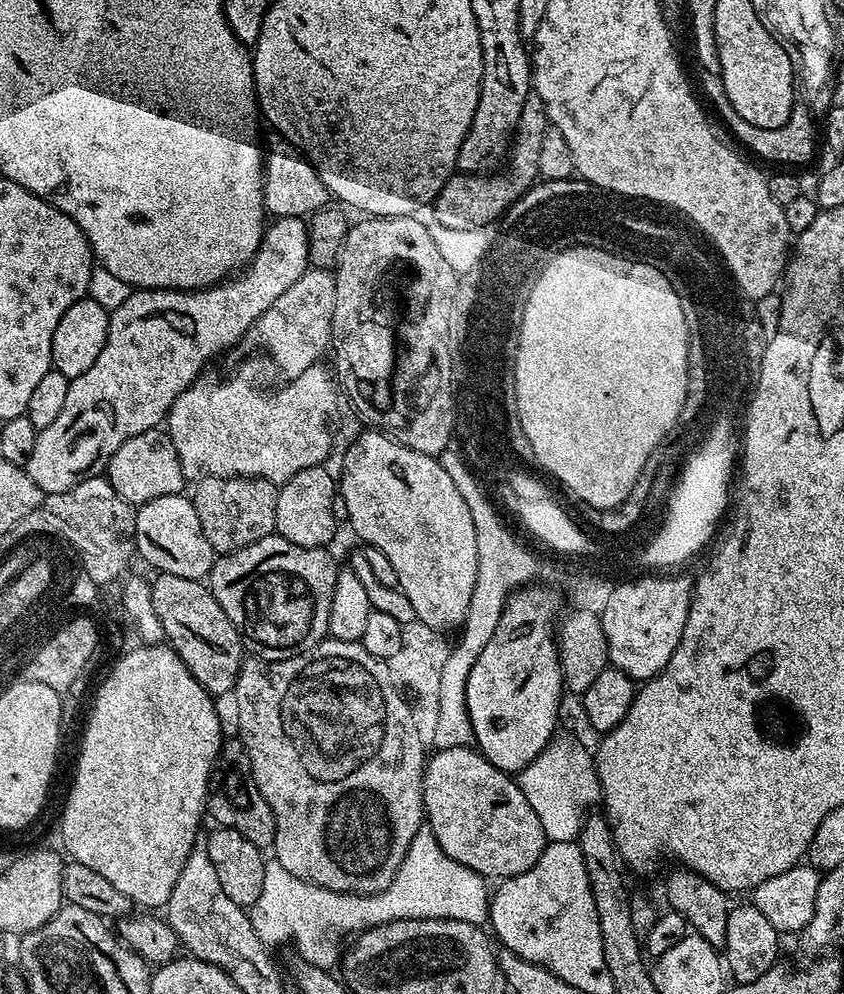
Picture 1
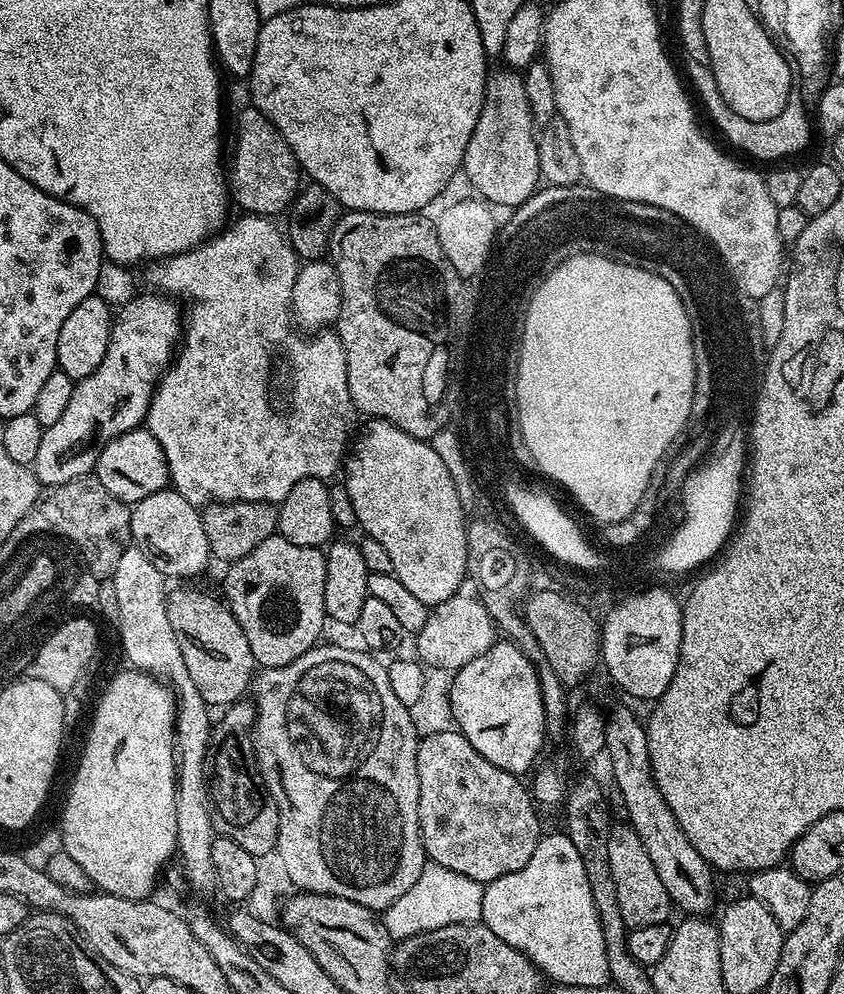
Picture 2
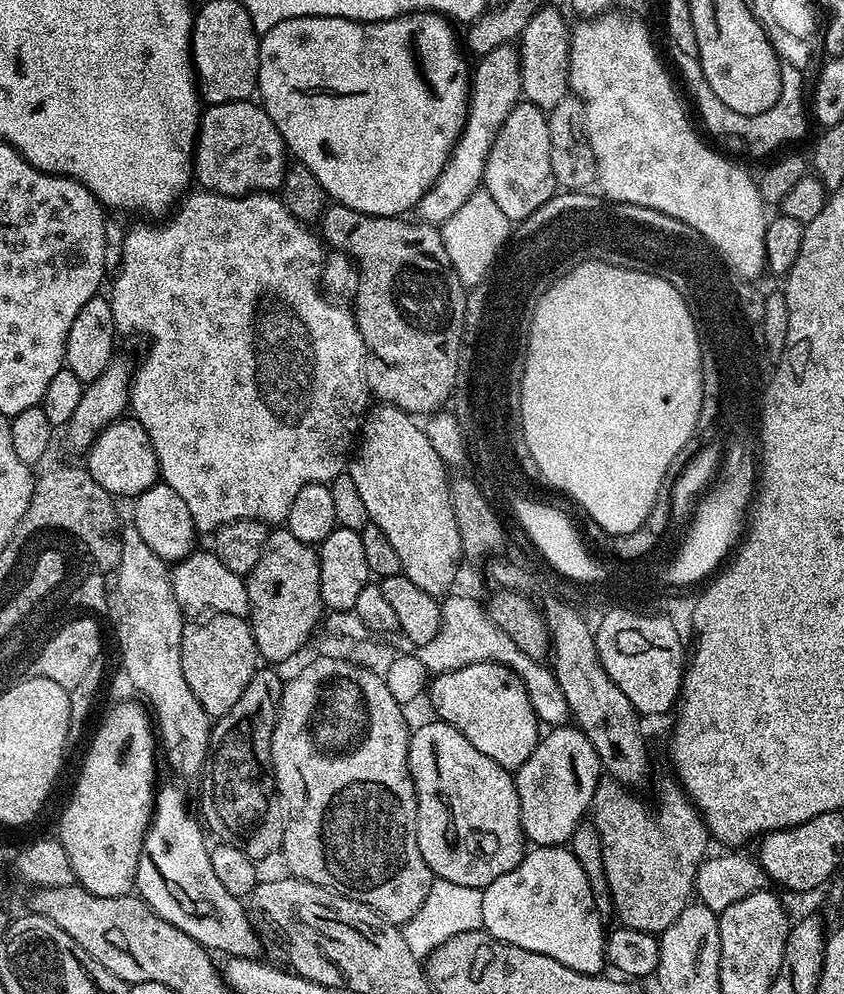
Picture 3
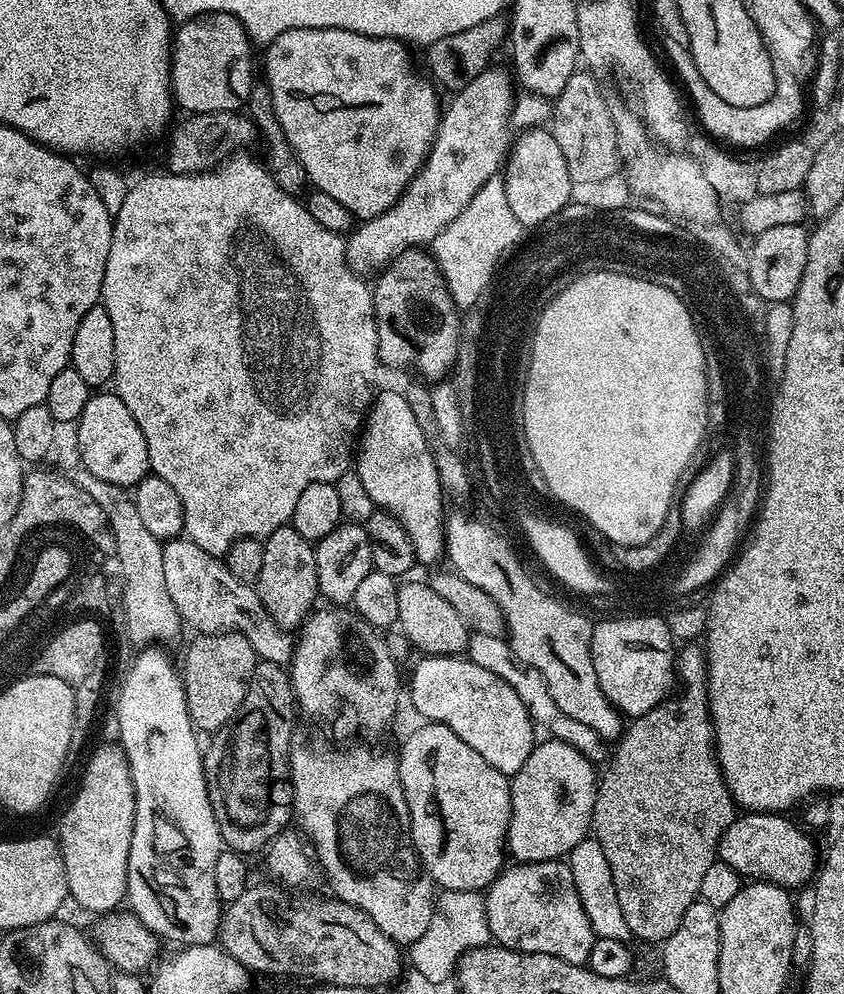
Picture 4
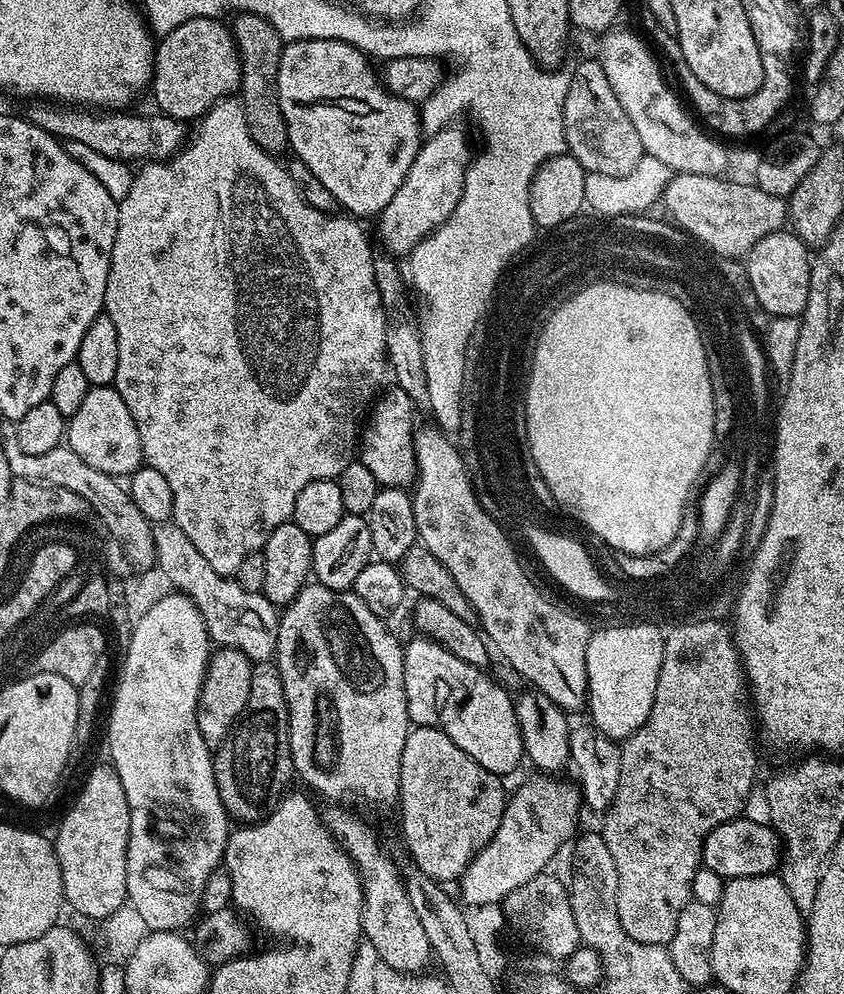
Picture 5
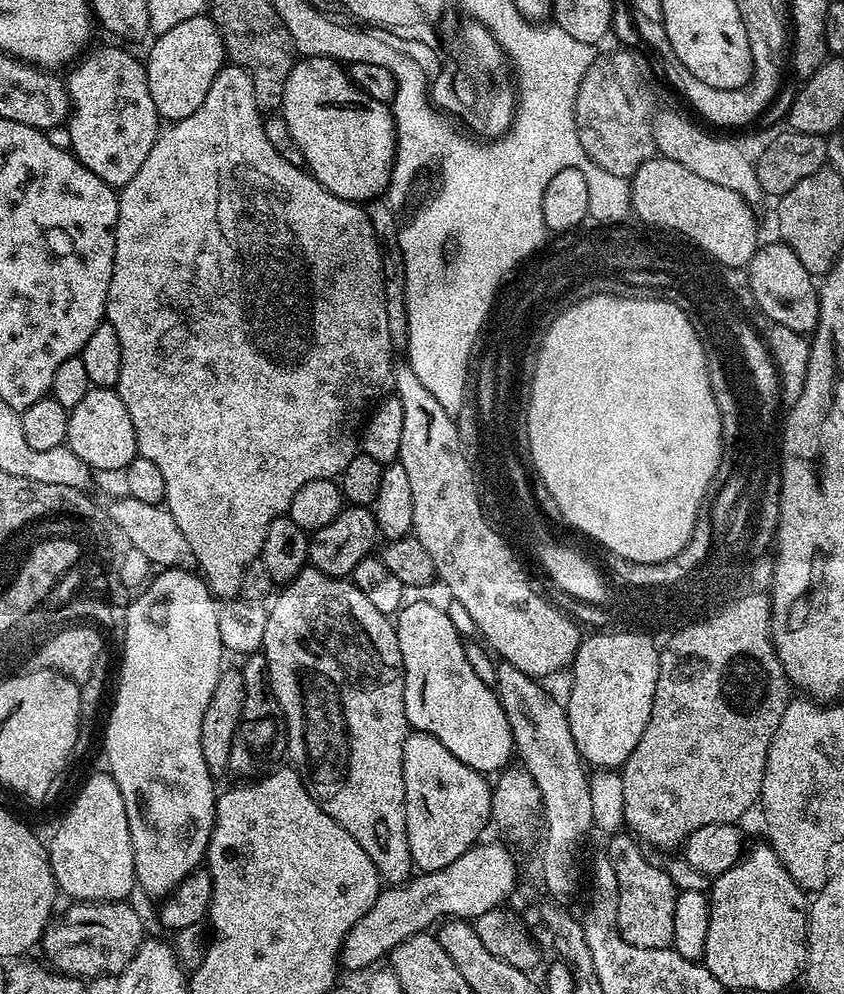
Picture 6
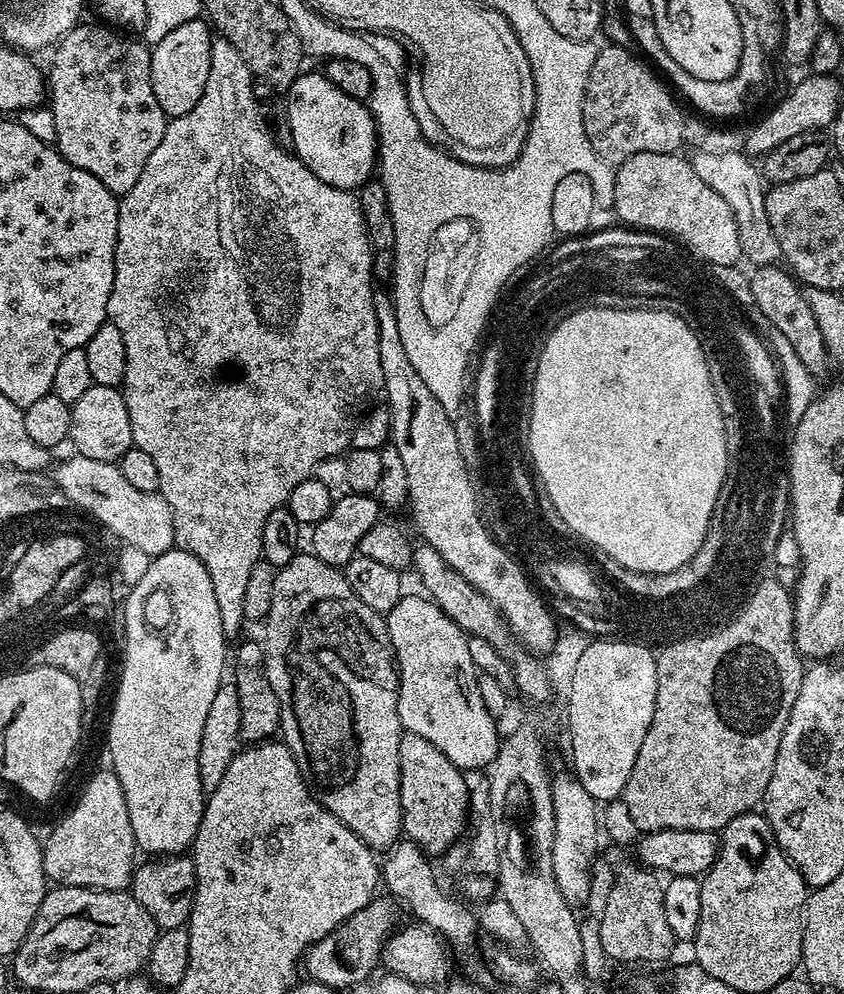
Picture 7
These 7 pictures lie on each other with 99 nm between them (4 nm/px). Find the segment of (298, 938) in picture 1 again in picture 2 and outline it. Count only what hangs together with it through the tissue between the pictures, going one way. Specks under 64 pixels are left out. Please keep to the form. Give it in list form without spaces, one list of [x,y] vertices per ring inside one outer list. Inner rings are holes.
[[[425,863],[422,874],[418,874],[418,882],[398,898],[390,908],[383,909],[382,923],[384,929],[399,942],[430,930],[438,930],[442,926],[455,924],[475,924],[482,914],[482,894],[484,885],[474,882],[474,878],[466,878],[466,874],[458,874],[454,870],[446,870],[446,866]]]

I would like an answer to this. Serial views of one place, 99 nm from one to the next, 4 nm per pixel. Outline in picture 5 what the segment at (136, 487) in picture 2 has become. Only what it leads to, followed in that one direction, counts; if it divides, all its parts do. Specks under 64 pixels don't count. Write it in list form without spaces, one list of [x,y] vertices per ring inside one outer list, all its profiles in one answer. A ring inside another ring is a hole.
[[[89,387],[82,407],[66,420],[66,446],[86,462],[86,466],[94,466],[94,470],[102,470],[102,474],[110,474],[117,478],[131,477],[144,464],[142,438],[138,438],[138,426],[134,426],[134,418],[130,418],[130,410],[126,410],[126,402],[118,395],[115,387]]]

